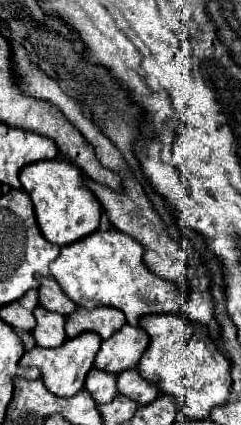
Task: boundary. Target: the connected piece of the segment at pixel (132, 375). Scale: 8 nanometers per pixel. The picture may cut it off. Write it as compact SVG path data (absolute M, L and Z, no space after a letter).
M126 370L118 374L118 392L140 406L146 406L158 398L158 390L140 378L138 370Z

